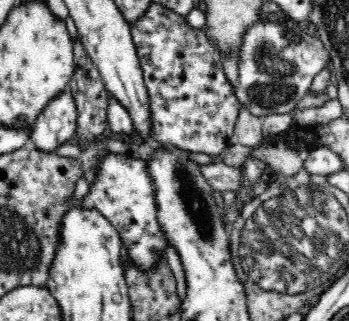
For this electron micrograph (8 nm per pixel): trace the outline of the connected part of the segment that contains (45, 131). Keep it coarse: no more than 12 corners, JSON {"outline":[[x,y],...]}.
{"outline":[[69,88],[43,107],[31,140],[50,151],[76,135],[77,109]]}

